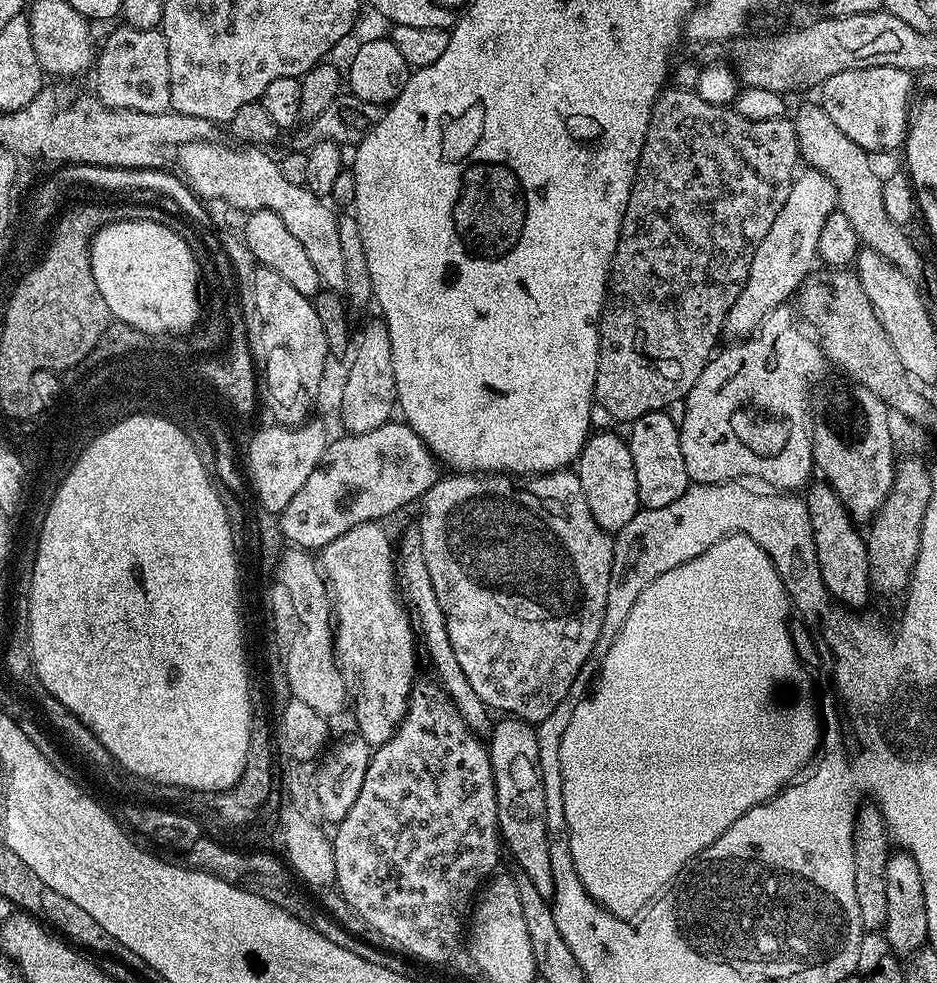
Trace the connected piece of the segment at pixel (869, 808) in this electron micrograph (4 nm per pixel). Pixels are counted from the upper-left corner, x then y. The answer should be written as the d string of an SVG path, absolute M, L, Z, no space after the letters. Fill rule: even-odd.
M872 802L866 803L855 809L856 821L850 824L850 859L854 866L854 898L858 902L860 927L879 933L886 922L886 862L890 855L890 837L879 807Z

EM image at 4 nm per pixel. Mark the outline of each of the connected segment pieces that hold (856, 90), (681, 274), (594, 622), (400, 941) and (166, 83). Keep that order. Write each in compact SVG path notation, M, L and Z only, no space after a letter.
M870 66L866 70L842 70L842 74L834 74L819 85L818 104L830 116L834 126L838 126L838 130L842 130L842 134L846 134L850 142L854 142L865 152L877 154L876 152L892 152L895 148L897 151L908 134L908 114L910 101L913 99L912 80L913 73L890 66Z
M672 86L665 87L664 91L660 93L660 97L656 100L656 105L652 108L650 126L646 130L642 154L640 155L639 162L636 164L636 177L634 178L634 186L630 190L630 202L626 202L626 214L622 218L618 246L616 247L616 253L612 259L612 269L608 271L608 294L604 297L604 311L600 313L600 353L598 354L598 374L596 375L596 394L594 400L599 407L601 404L601 406L616 420L631 422L638 418L642 418L642 414L650 414L651 412L667 409L669 407L667 404L672 404L675 400L677 400L677 402L683 401L685 397L687 397L688 392L694 386L694 382L698 382L702 370L708 365L708 361L712 359L714 353L717 351L718 345L721 343L719 340L722 340L724 323L730 314L730 306L734 306L734 302L738 302L738 294L742 294L742 290L746 286L746 278L750 274L750 262L754 262L754 254L758 250L762 238L766 238L770 226L774 226L774 218L778 218L778 210L782 210L783 204L786 203L786 197L789 196L790 190L792 189L793 179L798 172L796 164L799 165L801 163L800 147L798 146L796 127L793 121L788 118L781 118L779 120L770 120L767 118L751 120L750 117L743 116L742 113L735 112L734 109L735 107L732 106L706 102L706 98L699 96L691 87L672 88Z
M572 470L533 474L529 477L515 474L444 474L437 484L430 486L428 493L419 501L419 508L418 527L422 534L422 550L426 554L426 570L430 570L430 582L434 582L434 594L438 594L438 606L442 606L442 618L446 618L446 634L450 634L450 646L454 646L458 666L462 666L471 688L489 709L538 726L550 718L562 698L566 698L566 694L577 687L579 680L576 679L600 640L604 619L609 615L606 598L612 573L613 537L604 532L598 522L594 522L594 514L590 514L590 506L586 506L586 494L582 494L582 482Z
M431 679L413 683L412 697L408 699L408 709L403 720L396 725L392 737L383 741L371 753L369 769L366 770L365 781L358 793L358 798L351 806L350 812L335 825L335 834L331 837L336 867L335 887L345 901L367 922L374 933L381 932L388 940L393 940L400 948L409 952L409 957L417 956L428 964L440 964L451 961L452 952L461 947L460 935L466 932L466 917L474 904L474 897L481 891L482 885L497 871L496 863L502 856L500 827L496 817L496 787L492 777L492 763L488 757L485 741L478 739L462 720L462 714L454 706L454 702L446 695L439 683Z
M119 26L104 40L104 45L99 45L98 55L94 60L94 73L96 72L96 89L94 95L96 99L103 102L108 108L117 108L118 110L134 110L142 114L162 114L163 112L171 109L172 103L170 102L170 54L166 46L166 38L160 28L130 28L127 26Z

